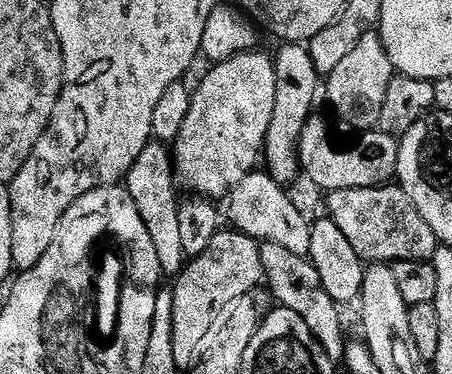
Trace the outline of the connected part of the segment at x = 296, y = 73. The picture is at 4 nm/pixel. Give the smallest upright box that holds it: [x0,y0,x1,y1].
[265,43,321,185]

